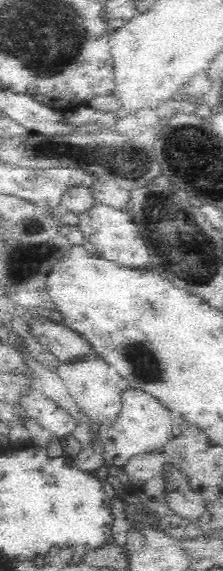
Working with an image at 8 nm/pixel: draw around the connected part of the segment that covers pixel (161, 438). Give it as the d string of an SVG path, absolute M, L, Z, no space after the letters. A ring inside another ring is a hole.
M123 385L122 398L123 406L118 422L115 425L101 425L98 428L99 438L104 450L106 475L111 478L132 456L156 451L164 444L167 444L175 437L180 425L173 412L143 390Z

